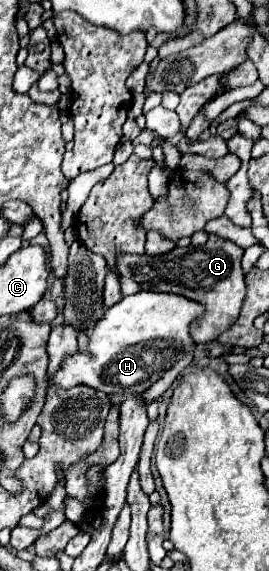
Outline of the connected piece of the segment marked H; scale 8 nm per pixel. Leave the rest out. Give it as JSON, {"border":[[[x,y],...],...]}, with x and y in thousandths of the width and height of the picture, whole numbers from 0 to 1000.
{"border":[[[524,510],[457,520],[435,534],[390,545],[375,562],[361,562],[346,583],[331,587],[323,615],[294,611],[294,618],[249,625],[227,636],[197,671],[242,681],[301,671],[383,685],[405,695],[524,688],[591,667],[606,653],[636,646],[673,625],[725,618],[732,601],[703,583],[703,569],[732,562],[747,548],[762,548],[755,534],[732,534],[732,527],[703,527],[695,520],[665,517]]]}

